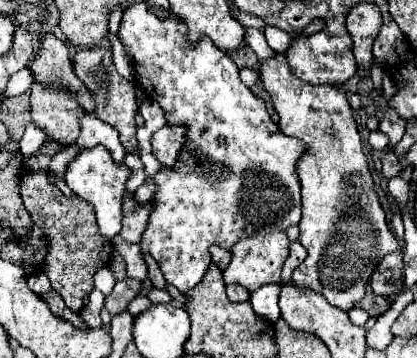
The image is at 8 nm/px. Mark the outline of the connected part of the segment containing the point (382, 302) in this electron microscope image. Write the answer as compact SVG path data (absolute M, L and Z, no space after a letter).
M368 287L364 299L362 299L356 307L368 311L370 317L380 317L384 311L390 309L390 299L388 299L388 297L382 297L382 295L376 295L376 293Z

